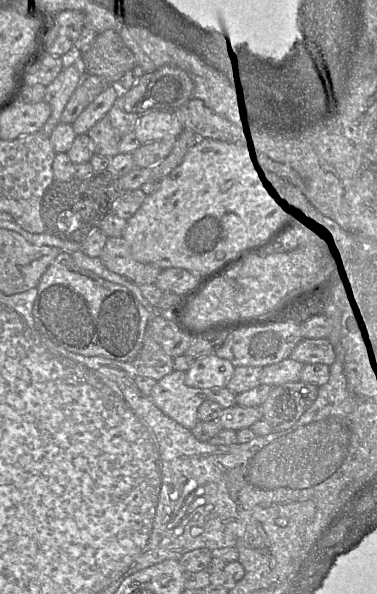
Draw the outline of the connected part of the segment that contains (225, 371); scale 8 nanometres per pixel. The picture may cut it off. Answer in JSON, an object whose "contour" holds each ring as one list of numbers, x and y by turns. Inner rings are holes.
{"contour":[[210,354,194,360,186,371,185,383,202,390,223,388,228,384,235,368,227,359]]}

